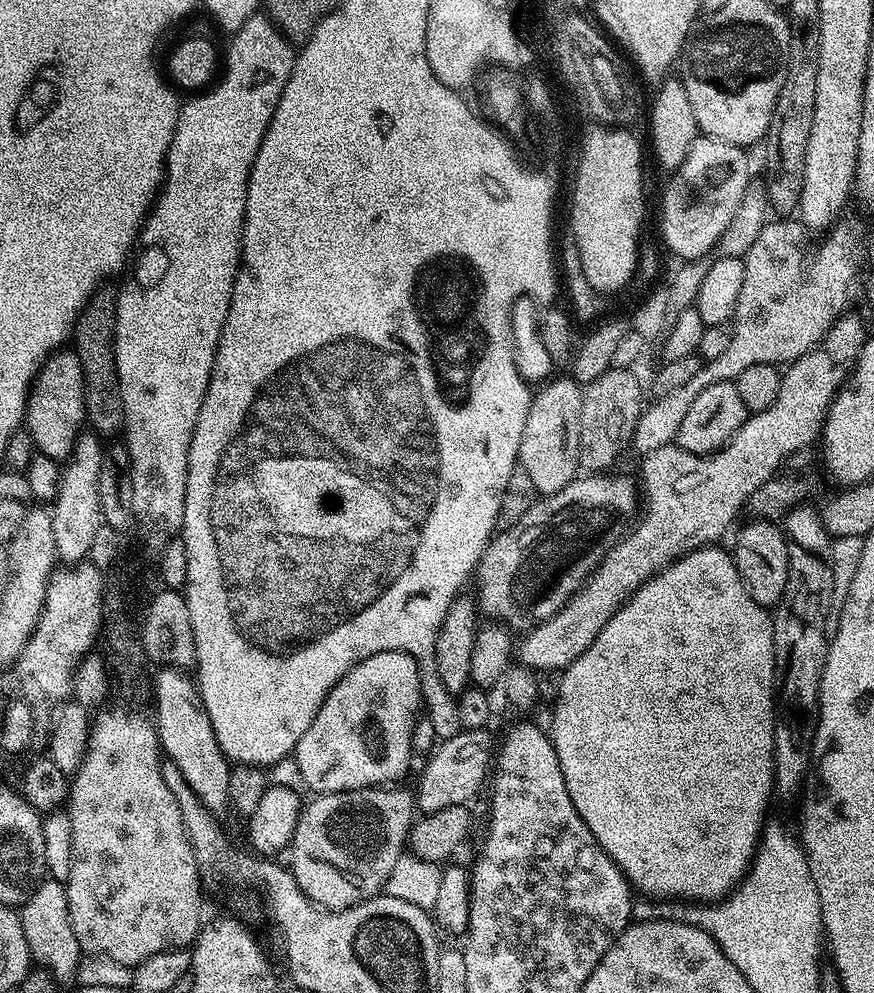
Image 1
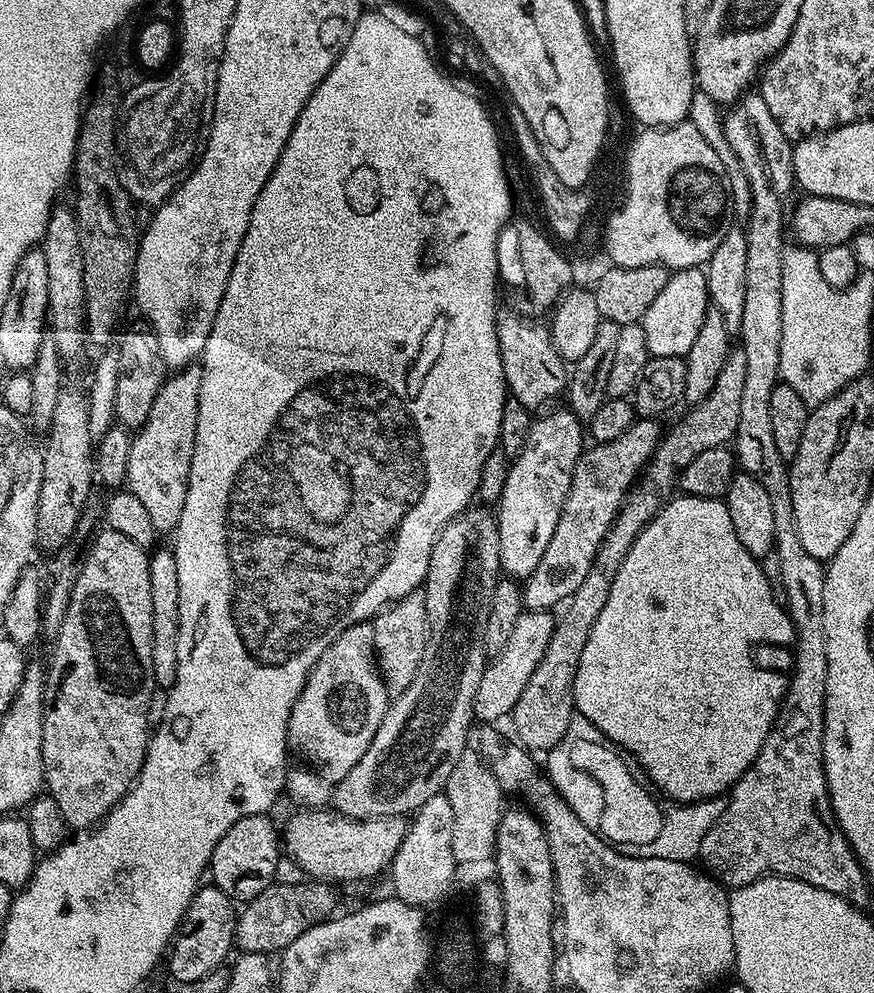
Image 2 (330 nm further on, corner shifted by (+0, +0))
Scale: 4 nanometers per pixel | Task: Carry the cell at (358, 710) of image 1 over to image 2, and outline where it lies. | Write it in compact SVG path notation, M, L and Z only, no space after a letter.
M371 623L350 626L330 645L326 654L318 658L308 681L298 694L288 719L288 747L295 755L297 752L304 759L301 761L310 766L313 772L329 782L346 778L346 774L350 774L350 770L358 766L358 758L366 754L374 734L378 734L378 726L389 703L387 688L377 669L374 630Z

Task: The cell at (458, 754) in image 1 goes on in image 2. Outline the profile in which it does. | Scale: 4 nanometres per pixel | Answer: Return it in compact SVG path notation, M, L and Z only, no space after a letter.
M296 810L293 813L293 816L288 820L288 825L285 828L283 825L282 828L282 844L287 855L304 871L305 877L311 878L313 881L327 881L333 886L348 884L351 880L368 880L371 876L378 875L383 868L385 871L391 865L392 859L396 857L398 846L402 846L402 838L406 838L408 833L409 821L404 816L379 816L369 820L352 820L349 816L342 816L335 810Z

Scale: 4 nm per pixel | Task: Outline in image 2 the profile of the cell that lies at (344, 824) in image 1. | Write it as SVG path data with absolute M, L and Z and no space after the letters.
M476 507L465 508L436 537L430 554L428 577L422 585L428 615L428 641L421 665L405 692L389 703L378 726L378 734L374 734L366 754L358 758L358 766L354 766L346 778L335 781L330 804L342 816L349 816L352 820L369 820L379 816L415 813L427 800L445 791L450 772L469 747L474 725L472 699L474 694L478 694L478 682L482 682L486 667L486 618L490 614L494 586L502 578L500 539L495 515L487 507Z

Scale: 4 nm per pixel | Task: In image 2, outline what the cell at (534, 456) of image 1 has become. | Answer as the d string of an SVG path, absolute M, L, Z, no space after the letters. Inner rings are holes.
M501 311L496 317L498 330L498 350L502 354L504 383L511 399L522 402L529 410L540 410L551 405L556 395L563 393L568 386L569 365L552 345L547 327L535 324L516 312ZM549 403L549 404L548 404ZM543 404L548 404L544 405ZM541 407L541 408L540 408ZM540 408L540 409L536 409Z

